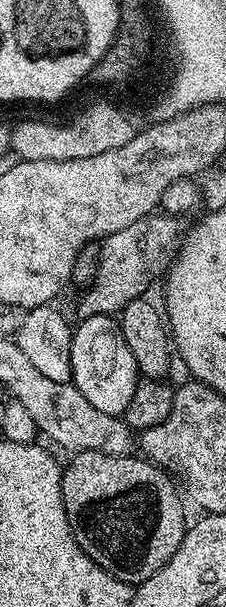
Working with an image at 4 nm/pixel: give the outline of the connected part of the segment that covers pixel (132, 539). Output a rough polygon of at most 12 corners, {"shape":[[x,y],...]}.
{"shape":[[77,452],[60,477],[78,546],[141,584],[178,550],[185,501],[134,455]]}

